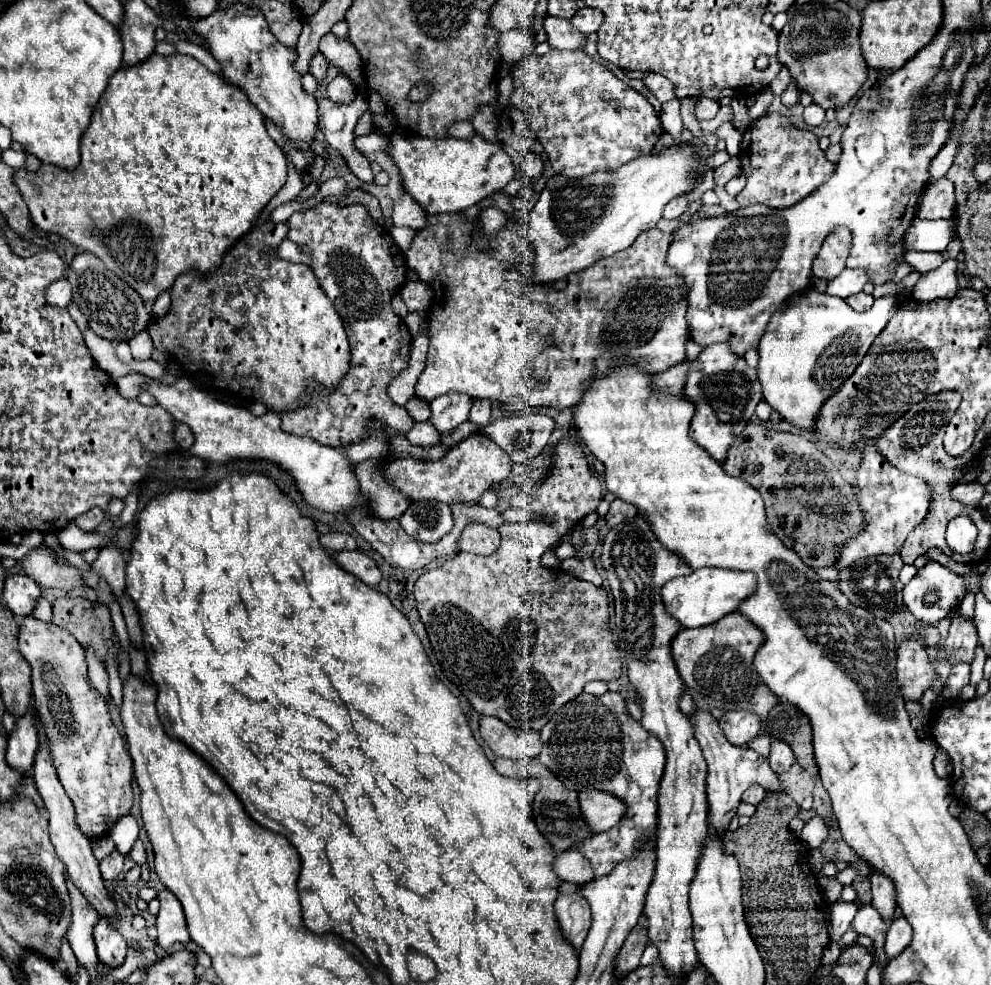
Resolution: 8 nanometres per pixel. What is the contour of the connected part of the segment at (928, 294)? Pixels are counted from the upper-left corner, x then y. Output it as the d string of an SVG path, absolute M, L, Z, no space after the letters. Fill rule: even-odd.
M947 259L941 267L931 269L921 275L917 285L913 287L915 301L933 301L933 299L953 299L959 291L957 287L957 261Z

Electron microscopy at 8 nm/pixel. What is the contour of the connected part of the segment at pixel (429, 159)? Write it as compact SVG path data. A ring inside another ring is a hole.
M393 133L391 159L397 165L407 193L427 213L457 213L473 207L485 197L503 191L513 179L511 157L499 141L487 141L479 133L471 139L429 139L411 133Z

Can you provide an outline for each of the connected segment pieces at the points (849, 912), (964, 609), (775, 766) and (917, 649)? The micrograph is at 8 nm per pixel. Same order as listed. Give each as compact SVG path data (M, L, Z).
M837 901L837 903L831 905L831 911L829 911L829 935L831 935L831 941L841 941L841 935L849 929L857 909L859 907L855 903L845 903L845 901Z
M967 593L965 595L965 599L961 601L961 605L959 605L959 613L961 613L961 617L965 617L965 619L973 619L973 607L975 607L975 595L973 593Z
M773 739L773 741L771 741L769 763L771 763L771 769L773 769L775 773L783 773L783 771L787 771L787 769L795 763L795 755L793 755L791 747L789 747L785 741Z
M907 639L897 649L897 685L905 701L919 703L925 689L937 679L927 651L917 639Z

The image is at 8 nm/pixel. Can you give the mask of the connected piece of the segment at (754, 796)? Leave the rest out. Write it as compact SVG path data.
M753 785L753 787L749 787L749 789L743 793L741 801L743 801L743 803L751 803L751 805L759 805L759 803L765 799L765 795L767 795L767 791L765 791L761 785Z

